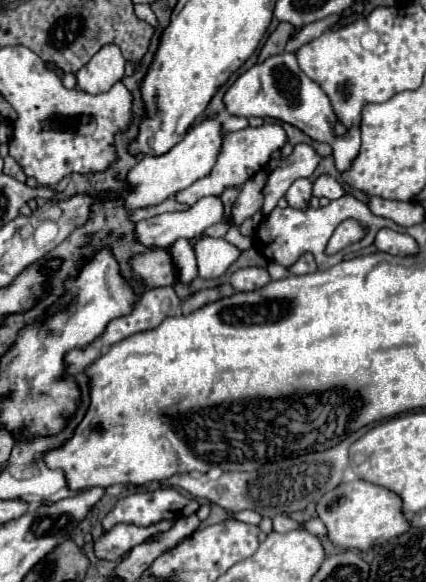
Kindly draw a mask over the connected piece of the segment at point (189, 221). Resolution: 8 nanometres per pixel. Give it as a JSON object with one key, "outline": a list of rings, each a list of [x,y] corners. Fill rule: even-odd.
{"outline":[[[204,197],[188,211],[162,213],[144,221],[138,221],[136,231],[144,245],[170,247],[176,239],[198,239],[208,227],[224,219],[224,203],[220,197]]]}

